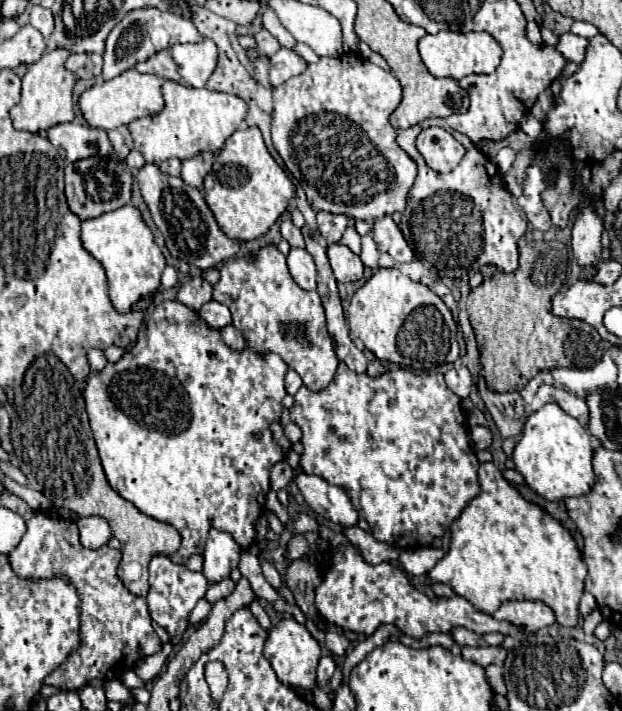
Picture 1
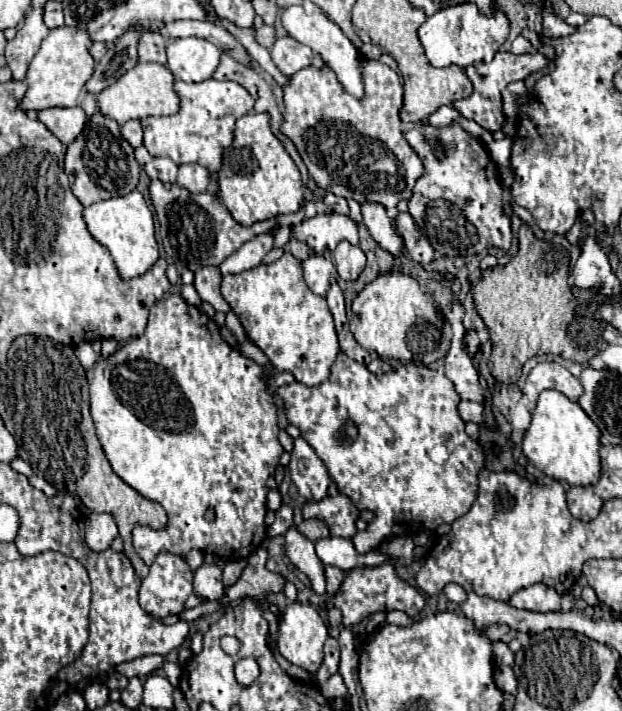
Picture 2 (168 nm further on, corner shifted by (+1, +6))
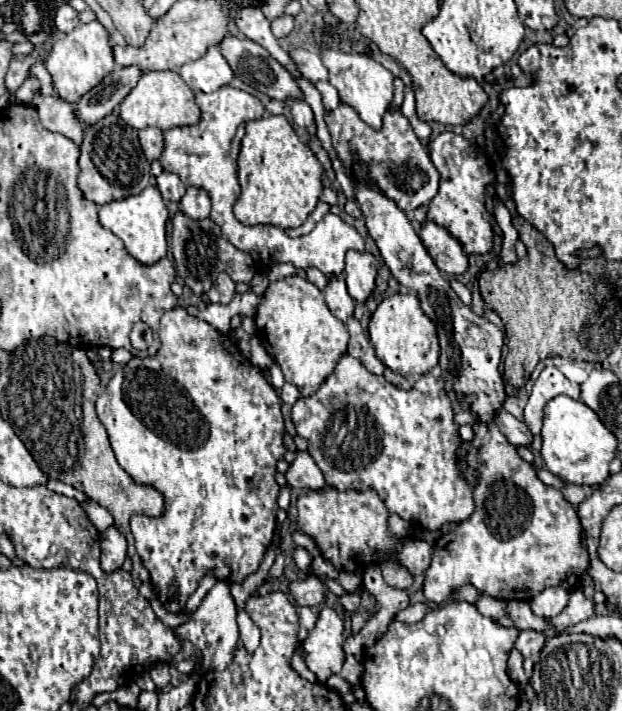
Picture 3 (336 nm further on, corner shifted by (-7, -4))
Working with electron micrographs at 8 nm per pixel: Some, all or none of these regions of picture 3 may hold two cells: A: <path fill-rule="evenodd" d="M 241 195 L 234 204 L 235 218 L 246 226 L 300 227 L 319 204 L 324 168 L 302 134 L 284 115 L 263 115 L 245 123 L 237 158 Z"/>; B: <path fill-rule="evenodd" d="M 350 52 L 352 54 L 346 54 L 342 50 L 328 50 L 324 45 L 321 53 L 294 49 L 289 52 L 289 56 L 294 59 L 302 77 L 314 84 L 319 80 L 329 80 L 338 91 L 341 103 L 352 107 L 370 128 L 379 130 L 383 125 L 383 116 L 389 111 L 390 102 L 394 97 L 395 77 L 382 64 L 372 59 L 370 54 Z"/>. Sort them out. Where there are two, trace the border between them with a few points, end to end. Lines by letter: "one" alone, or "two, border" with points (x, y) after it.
A: one
B: two, border (321, 53), (321, 61), (328, 71), (329, 79)

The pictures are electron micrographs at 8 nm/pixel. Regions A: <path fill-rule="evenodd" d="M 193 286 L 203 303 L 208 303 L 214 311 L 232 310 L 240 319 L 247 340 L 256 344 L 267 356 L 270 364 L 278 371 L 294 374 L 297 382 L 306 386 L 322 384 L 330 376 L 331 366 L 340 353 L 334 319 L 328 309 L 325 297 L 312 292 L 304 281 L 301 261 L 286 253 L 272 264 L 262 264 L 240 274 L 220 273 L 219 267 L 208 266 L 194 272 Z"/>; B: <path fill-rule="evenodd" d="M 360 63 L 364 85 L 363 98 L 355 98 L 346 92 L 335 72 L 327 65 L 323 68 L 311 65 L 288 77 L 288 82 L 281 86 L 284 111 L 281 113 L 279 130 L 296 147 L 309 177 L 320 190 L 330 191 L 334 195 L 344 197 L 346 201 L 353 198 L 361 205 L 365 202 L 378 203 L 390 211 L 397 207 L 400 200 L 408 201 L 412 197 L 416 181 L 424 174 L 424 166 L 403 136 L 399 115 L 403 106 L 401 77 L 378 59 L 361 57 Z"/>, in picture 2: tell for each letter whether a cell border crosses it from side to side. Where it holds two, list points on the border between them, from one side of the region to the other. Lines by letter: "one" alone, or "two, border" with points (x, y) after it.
A: two, border (223, 275), (219, 290), (221, 296), (231, 309)
B: one

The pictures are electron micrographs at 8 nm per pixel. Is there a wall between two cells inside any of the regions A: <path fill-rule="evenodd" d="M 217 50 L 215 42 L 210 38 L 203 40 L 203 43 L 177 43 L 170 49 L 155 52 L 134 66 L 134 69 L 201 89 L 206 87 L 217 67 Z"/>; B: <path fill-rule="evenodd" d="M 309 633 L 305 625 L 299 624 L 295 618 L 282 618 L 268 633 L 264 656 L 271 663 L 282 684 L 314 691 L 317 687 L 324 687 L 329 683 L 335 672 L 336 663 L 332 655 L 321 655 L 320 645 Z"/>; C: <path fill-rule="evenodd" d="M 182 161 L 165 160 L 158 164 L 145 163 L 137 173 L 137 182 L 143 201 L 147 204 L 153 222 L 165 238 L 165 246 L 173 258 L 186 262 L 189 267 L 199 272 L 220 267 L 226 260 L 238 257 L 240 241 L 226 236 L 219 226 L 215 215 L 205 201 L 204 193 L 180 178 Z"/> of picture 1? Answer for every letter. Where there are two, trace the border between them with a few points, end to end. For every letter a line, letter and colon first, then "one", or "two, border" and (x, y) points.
A: two, border (170, 49), (170, 56), (182, 82)
B: two, border (322, 656), (318, 660), (315, 670), (315, 680), (318, 686)
C: two, border (158, 165), (158, 168), (164, 174), (179, 177)

